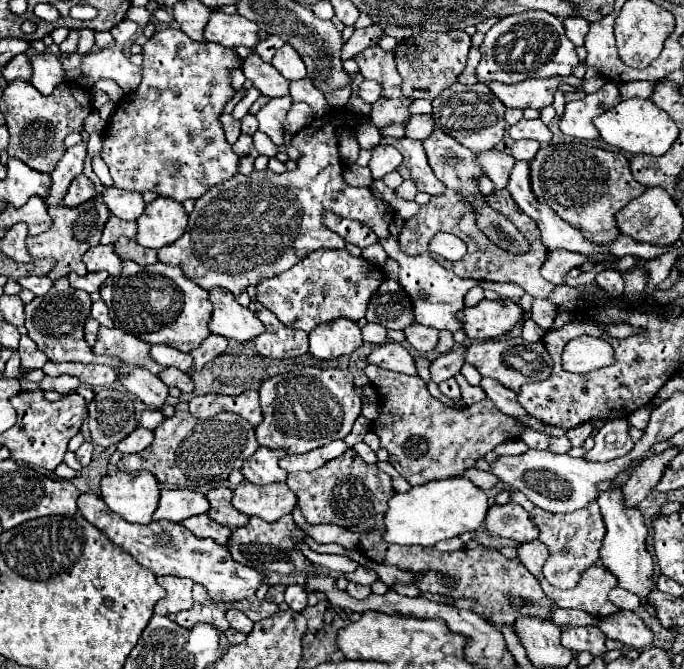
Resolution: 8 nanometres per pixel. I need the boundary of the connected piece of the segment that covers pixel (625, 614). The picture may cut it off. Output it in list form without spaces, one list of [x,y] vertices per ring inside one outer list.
[[[618,611],[600,621],[598,625],[608,639],[622,641],[634,649],[644,649],[652,643],[654,633],[646,627],[646,623],[634,611]]]

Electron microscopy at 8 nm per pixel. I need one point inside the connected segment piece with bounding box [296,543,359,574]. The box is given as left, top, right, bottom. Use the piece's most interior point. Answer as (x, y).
(342, 564)

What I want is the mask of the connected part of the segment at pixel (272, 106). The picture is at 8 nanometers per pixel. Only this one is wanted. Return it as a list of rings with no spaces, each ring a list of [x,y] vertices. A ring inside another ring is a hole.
[[[286,95],[286,97],[272,99],[268,105],[264,105],[256,113],[260,131],[264,131],[276,145],[278,145],[278,139],[282,139],[284,135],[284,121],[286,121],[290,107],[292,107],[292,99]]]

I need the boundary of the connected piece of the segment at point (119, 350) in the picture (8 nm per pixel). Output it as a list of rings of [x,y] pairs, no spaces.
[[[100,327],[94,351],[120,357],[126,365],[124,373],[128,373],[132,367],[146,367],[154,375],[160,375],[162,371],[162,367],[150,359],[150,343],[144,343],[140,337],[136,339],[136,335],[124,333],[122,329]]]

